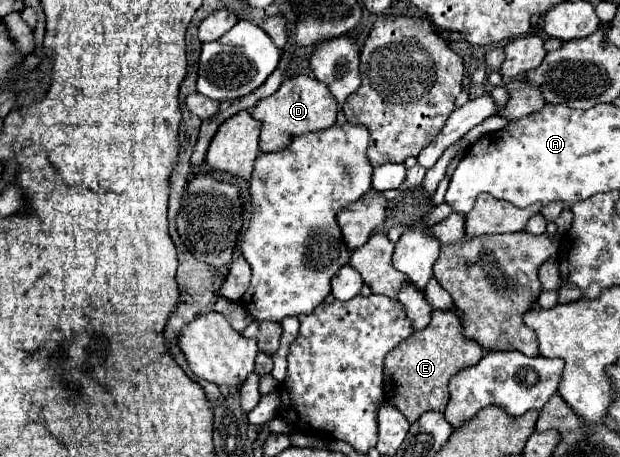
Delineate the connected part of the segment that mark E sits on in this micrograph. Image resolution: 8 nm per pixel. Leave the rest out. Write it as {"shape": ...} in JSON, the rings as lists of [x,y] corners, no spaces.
{"shape":[[[433,311],[431,323],[401,341],[385,357],[385,401],[415,423],[425,411],[443,411],[449,403],[449,379],[463,367],[477,365],[483,349],[461,337],[461,321],[455,311]]]}

